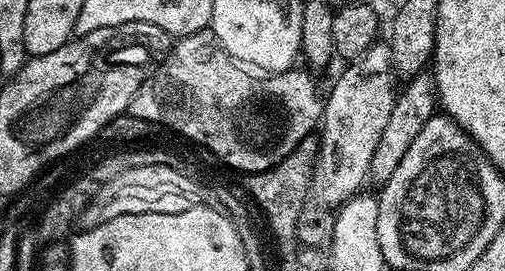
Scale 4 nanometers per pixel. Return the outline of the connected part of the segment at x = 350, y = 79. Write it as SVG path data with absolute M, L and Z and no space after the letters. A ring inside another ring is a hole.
M388 43L372 44L358 60L350 60L344 65L345 69L337 76L329 96L324 97L321 123L319 125L319 154L313 169L311 195L329 200L330 203L340 206L362 187L361 182L369 180L371 154L375 154L375 146L379 146L379 137L387 127L387 118L391 115L391 106L395 95L393 80L395 73L391 62L391 50Z

